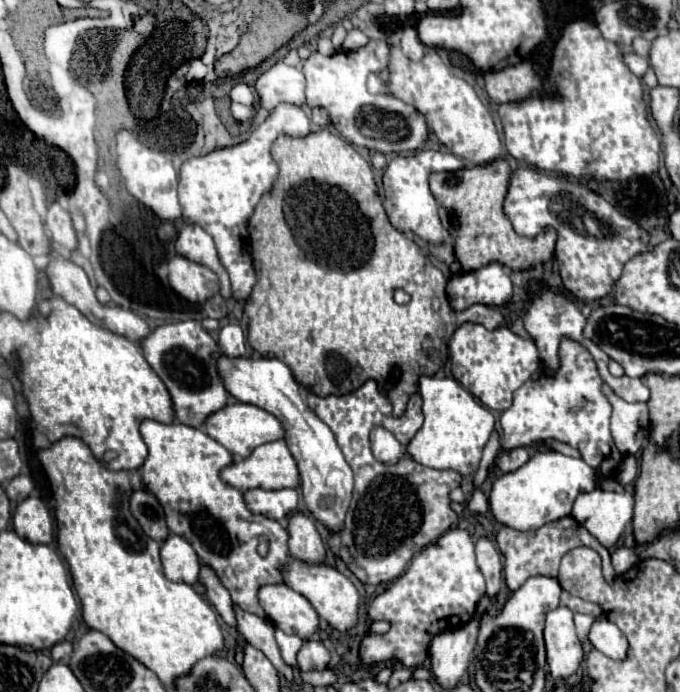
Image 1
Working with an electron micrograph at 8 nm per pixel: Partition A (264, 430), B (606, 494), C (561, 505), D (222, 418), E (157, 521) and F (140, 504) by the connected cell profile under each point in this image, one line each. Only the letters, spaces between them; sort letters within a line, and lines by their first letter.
A D
B
C
E F

